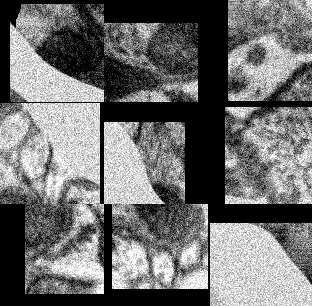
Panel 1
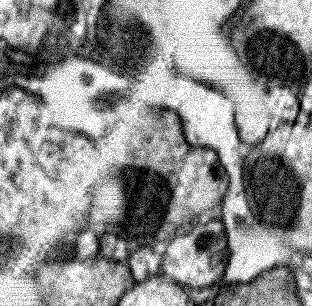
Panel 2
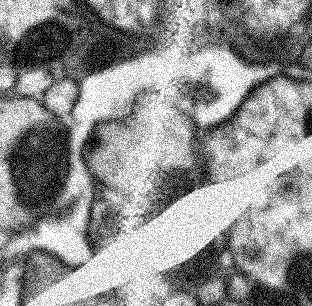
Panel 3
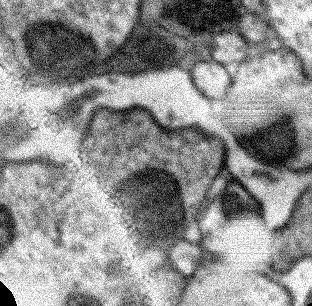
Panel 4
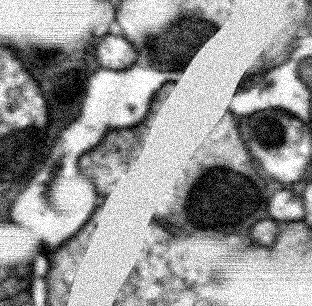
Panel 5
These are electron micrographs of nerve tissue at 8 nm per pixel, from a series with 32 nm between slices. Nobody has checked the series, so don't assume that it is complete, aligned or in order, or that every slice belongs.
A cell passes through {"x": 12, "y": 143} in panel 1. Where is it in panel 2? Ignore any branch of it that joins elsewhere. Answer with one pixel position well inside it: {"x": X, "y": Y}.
{"x": 280, "y": 103}

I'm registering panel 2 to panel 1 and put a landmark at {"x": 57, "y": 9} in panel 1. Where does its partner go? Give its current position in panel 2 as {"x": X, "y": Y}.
{"x": 280, "y": 8}

